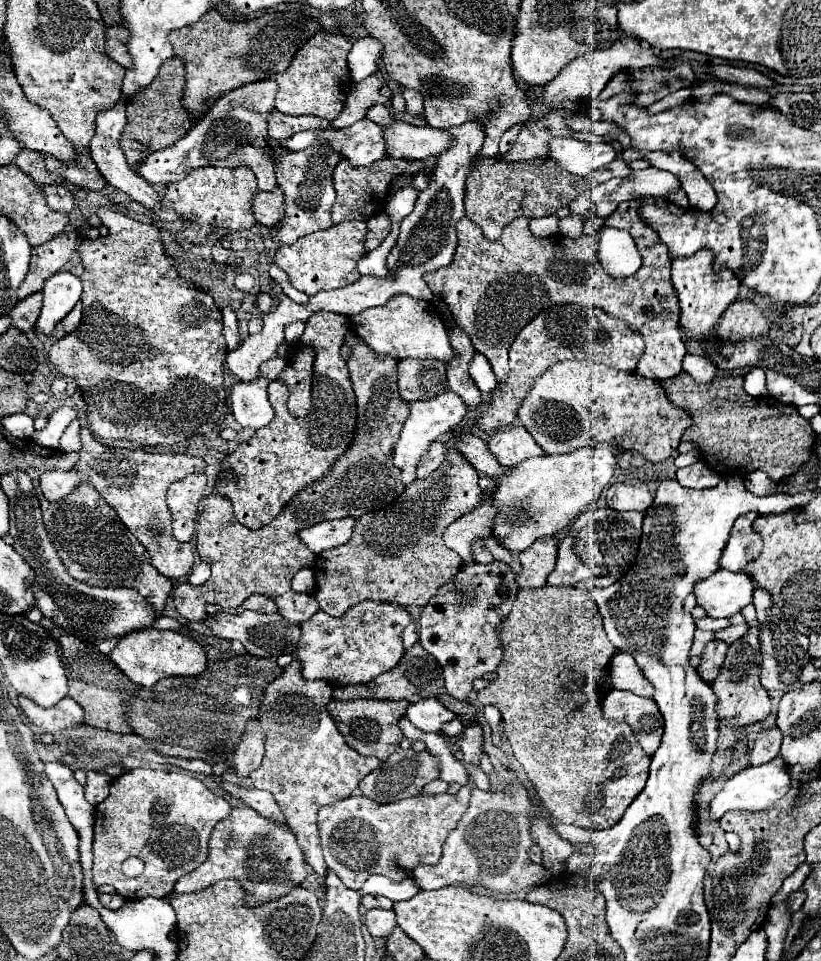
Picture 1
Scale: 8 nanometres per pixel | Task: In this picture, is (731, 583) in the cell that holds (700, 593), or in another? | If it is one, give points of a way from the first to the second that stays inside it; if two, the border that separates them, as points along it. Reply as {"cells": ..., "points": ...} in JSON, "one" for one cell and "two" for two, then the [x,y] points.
{"cells":"one","points":[[731,584]]}

